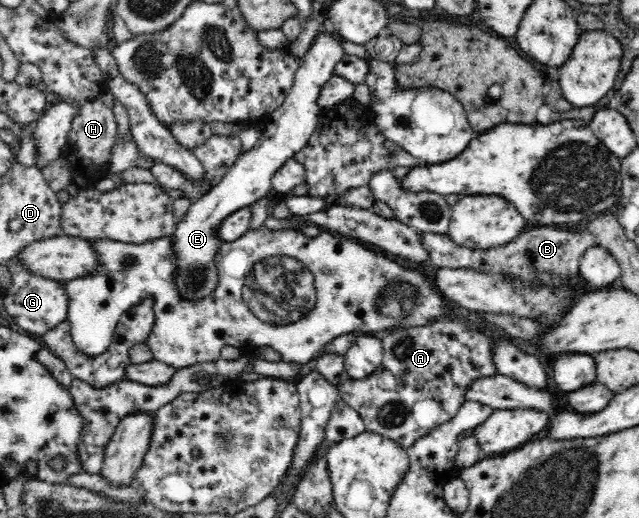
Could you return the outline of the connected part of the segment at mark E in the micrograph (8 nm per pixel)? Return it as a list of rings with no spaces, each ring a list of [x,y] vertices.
[[[325,19],[325,28],[313,36],[301,64],[297,68],[292,89],[284,103],[269,114],[269,120],[256,144],[235,161],[217,184],[201,198],[190,203],[187,212],[176,223],[175,233],[171,236],[176,266],[174,284],[180,300],[196,303],[209,298],[219,286],[217,254],[223,241],[219,239],[221,224],[239,209],[250,207],[271,192],[271,180],[286,160],[299,152],[317,128],[320,115],[317,98],[321,88],[335,74],[338,61],[344,55],[344,45],[338,39],[339,30],[331,27]]]

